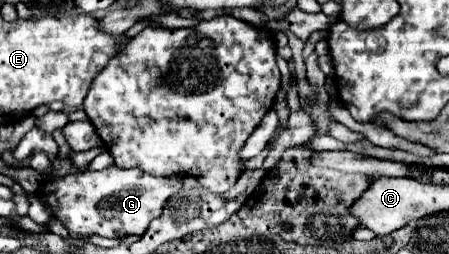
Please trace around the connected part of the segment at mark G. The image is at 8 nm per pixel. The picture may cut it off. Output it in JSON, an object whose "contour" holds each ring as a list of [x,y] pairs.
{"contour":[[[111,164],[105,170],[69,174],[43,184],[41,194],[49,204],[49,210],[69,230],[71,238],[87,236],[143,236],[151,220],[159,218],[167,200],[181,190],[181,182],[171,184],[165,178],[153,178],[141,170],[123,170]]]}

